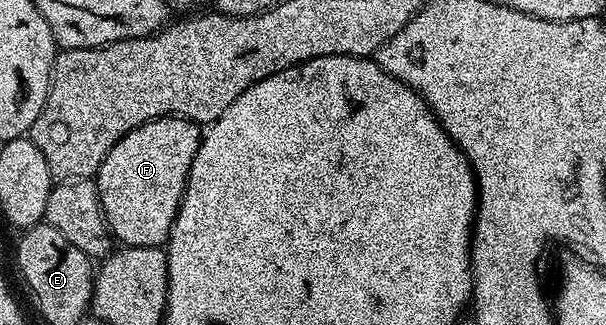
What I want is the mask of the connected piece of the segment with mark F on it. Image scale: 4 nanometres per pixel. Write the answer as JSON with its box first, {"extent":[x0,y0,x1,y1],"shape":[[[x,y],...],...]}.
{"extent":[96,115,203,247],"shape":[[[163,115],[161,119],[141,123],[112,145],[100,165],[96,182],[106,225],[119,244],[162,247],[169,239],[203,134],[203,128],[190,119]]]}

